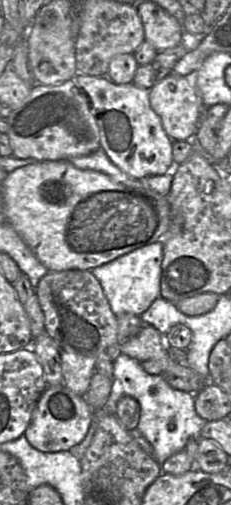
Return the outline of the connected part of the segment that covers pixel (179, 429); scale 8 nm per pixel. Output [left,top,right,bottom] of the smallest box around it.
[100,354,207,465]

